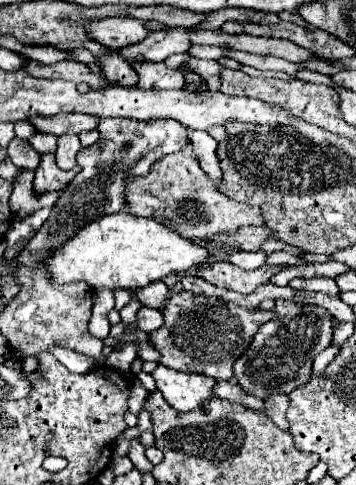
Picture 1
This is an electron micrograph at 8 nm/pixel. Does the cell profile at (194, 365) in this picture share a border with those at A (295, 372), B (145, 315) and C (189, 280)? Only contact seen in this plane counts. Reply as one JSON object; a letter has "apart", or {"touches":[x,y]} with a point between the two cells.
{"A":{"touches":[249,344]},"B":{"touches":[161,324]},"C":{"touches":[202,293]}}

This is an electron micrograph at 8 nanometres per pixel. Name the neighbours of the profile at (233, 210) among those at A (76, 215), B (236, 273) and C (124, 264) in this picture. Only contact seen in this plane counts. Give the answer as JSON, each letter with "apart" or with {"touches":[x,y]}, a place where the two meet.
{"A":{"touches":[141,174]},"B":"apart","C":{"touches":[166,226]}}

